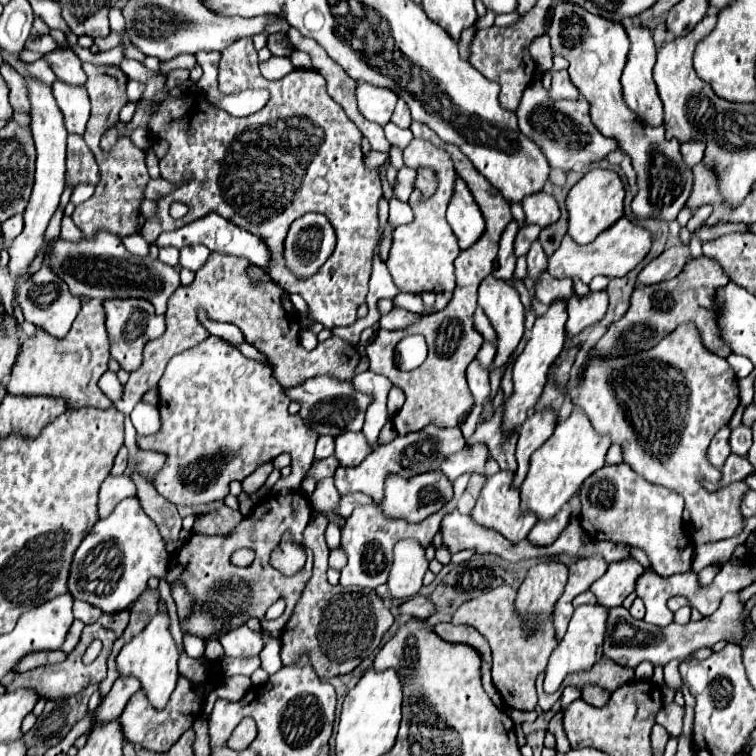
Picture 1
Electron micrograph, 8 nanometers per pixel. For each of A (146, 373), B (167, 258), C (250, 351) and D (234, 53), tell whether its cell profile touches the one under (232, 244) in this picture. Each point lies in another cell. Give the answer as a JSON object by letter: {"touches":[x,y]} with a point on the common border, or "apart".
{"A":{"touches":[243,258]},"B":{"touches":[170,246]},"C":"apart","D":{"touches":[234,225]}}

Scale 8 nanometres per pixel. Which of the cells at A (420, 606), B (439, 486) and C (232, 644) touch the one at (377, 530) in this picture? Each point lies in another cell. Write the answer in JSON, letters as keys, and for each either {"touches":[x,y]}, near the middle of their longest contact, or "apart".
{"A":"apart","B":{"touches":[420,520]},"C":"apart"}

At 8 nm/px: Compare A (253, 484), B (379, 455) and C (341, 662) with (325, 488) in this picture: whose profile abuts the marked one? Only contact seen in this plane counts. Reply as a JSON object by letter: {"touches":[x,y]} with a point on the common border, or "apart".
{"A":"apart","B":{"touches":[335,487]},"C":{"touches":[324,515]}}

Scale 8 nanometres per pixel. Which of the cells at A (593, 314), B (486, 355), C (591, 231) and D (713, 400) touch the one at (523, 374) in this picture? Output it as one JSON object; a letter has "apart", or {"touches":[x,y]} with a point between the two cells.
{"A":{"touches":[567,318]},"B":"apart","C":"apart","D":{"touches":[554,360]}}

